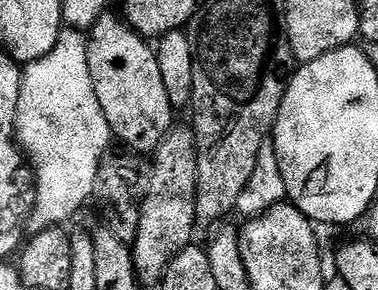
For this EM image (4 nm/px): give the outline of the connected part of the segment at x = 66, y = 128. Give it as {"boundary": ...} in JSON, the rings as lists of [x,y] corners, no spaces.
{"boundary":[[[61,30],[56,47],[38,61],[27,64],[20,76],[20,96],[16,114],[16,139],[25,156],[30,160],[36,176],[36,205],[30,220],[36,229],[67,224],[67,219],[93,198],[92,190],[98,177],[98,165],[109,154],[114,136],[98,105],[98,93],[94,93],[94,81],[90,77],[88,41],[85,32]]]}

